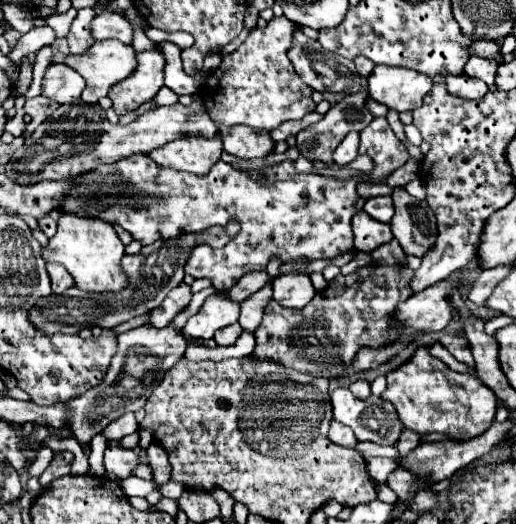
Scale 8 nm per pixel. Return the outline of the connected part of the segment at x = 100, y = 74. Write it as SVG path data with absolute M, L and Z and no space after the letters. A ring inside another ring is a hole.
M99 40L93 46L89 46L89 50L85 54L61 54L61 52L55 52L51 64L67 64L67 66L77 70L85 78L87 86L83 90L81 100L87 102L87 104L95 104L99 98L107 96L109 88L113 84L121 82L123 78L127 78L135 70L135 66L137 66L133 46L121 44L119 40Z

